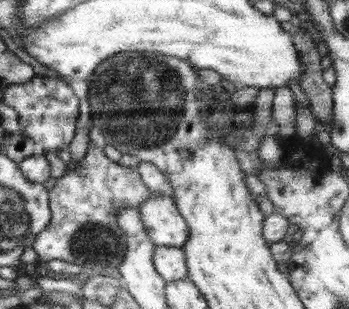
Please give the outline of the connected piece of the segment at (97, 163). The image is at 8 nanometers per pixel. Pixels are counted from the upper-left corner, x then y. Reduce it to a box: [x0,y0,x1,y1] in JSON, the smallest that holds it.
[32,142,155,269]

